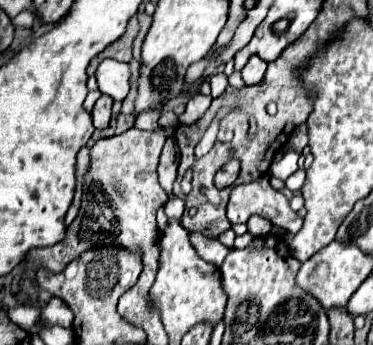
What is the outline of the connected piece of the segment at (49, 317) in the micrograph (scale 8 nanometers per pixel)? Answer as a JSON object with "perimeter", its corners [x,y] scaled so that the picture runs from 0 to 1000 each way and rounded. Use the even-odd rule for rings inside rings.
{"perimeter":[[[137,861],[115,890],[105,890],[105,901],[110,901],[110,936],[121,948],[137,948],[137,942],[190,948],[196,942],[190,896],[153,861]]]}

